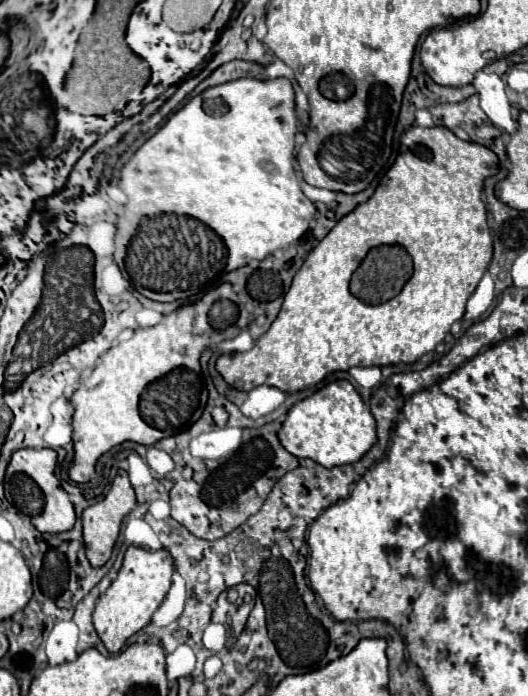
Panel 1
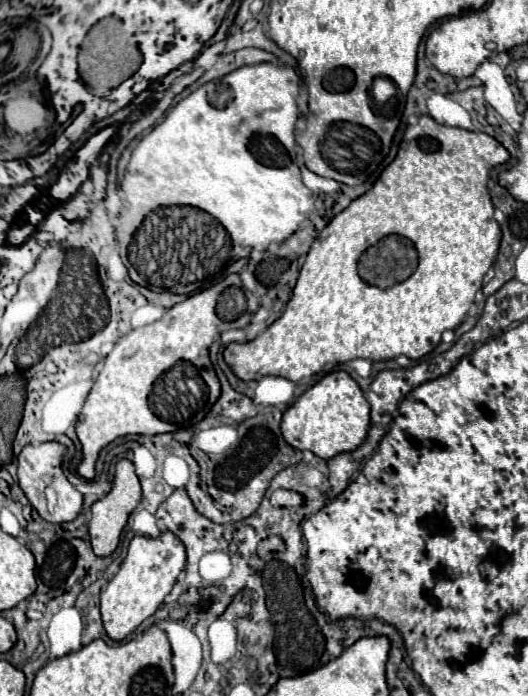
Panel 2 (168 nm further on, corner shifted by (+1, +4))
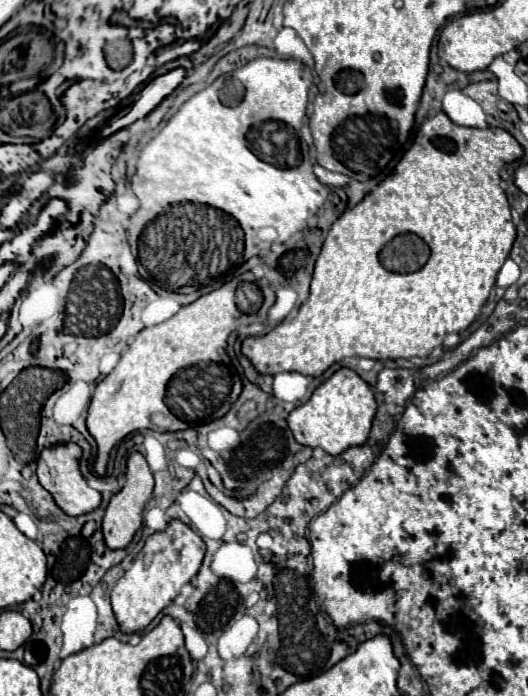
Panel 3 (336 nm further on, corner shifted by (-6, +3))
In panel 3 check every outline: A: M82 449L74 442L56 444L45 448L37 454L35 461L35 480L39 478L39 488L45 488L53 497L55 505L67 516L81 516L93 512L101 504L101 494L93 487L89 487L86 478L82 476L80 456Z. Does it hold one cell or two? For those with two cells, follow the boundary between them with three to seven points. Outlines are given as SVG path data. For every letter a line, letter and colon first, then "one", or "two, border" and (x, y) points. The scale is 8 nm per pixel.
A: one

